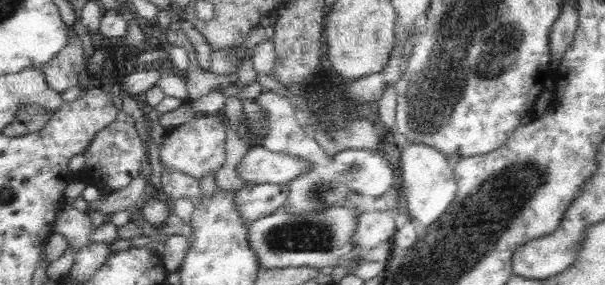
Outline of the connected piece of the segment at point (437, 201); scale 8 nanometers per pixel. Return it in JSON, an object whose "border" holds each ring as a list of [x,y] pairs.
{"border":[[[411,142],[408,145],[401,144],[400,146],[406,210],[412,219],[419,222],[422,229],[435,223],[441,214],[451,206],[456,196],[457,185],[452,159],[423,142]]]}

